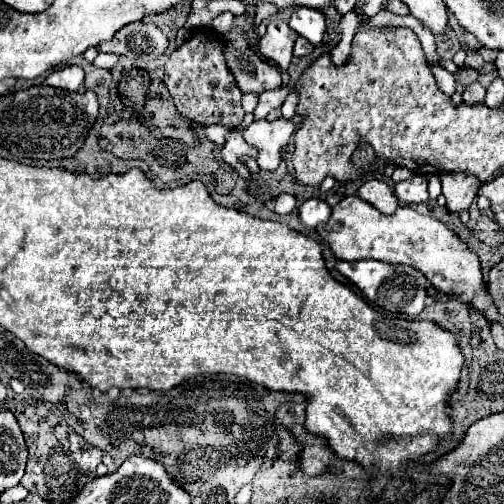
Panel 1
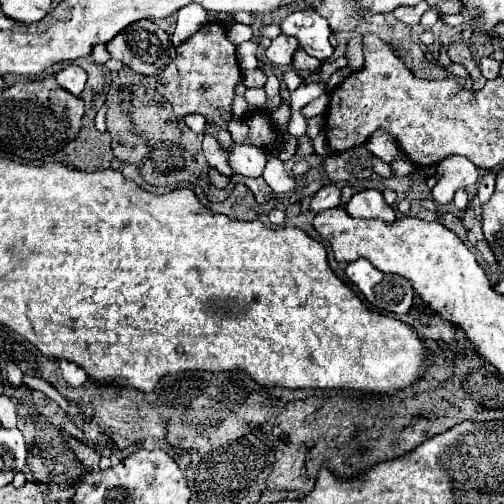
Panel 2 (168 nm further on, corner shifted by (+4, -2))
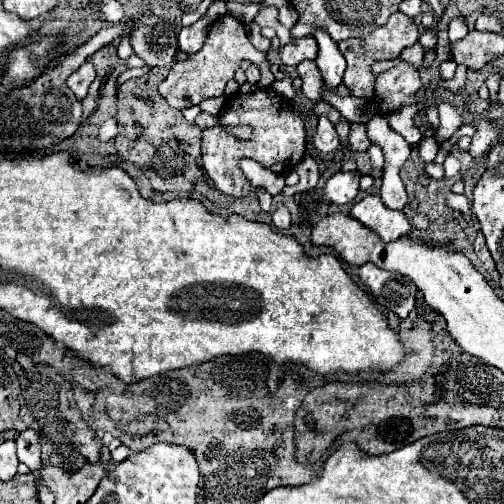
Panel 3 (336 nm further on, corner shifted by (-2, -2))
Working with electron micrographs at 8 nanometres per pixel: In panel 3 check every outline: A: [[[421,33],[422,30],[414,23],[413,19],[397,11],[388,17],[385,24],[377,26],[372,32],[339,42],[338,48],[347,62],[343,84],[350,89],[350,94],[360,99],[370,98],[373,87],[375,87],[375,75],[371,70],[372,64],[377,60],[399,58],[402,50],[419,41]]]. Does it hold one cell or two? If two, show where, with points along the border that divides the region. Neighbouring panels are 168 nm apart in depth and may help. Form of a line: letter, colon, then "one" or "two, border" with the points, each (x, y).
A: one

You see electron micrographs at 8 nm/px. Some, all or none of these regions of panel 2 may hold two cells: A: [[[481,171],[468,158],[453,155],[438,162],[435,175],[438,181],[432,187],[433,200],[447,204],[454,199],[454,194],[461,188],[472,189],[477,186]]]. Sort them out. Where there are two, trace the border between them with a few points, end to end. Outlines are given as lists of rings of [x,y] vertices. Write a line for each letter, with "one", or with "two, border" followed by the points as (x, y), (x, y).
A: one

